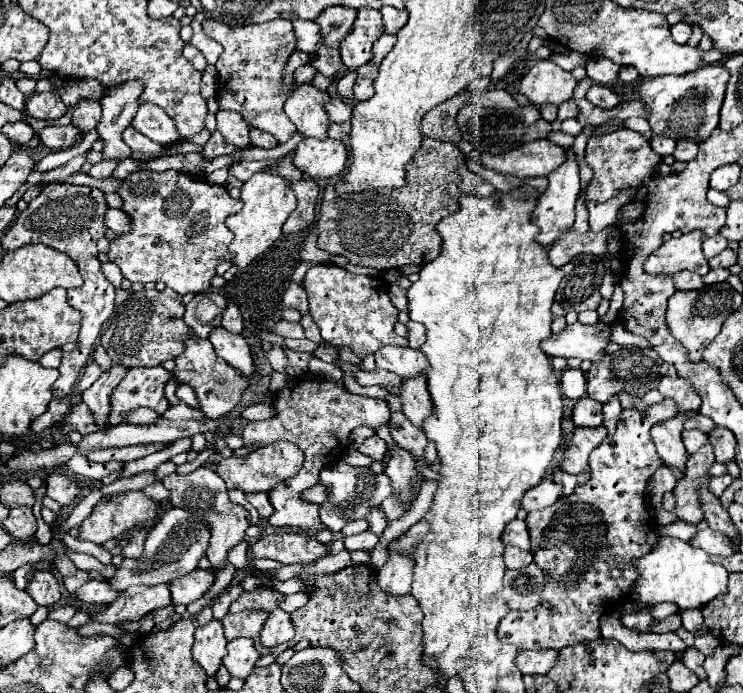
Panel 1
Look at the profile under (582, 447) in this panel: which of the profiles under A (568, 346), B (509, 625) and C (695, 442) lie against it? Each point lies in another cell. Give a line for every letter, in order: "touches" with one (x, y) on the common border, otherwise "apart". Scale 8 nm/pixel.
A: apart
B: touches (592, 451)
C: apart

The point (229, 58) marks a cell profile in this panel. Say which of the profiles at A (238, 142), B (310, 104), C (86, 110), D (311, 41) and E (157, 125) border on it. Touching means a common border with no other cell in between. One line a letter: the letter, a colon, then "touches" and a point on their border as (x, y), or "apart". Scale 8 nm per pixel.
A: touches (239, 113)
B: touches (286, 113)
C: apart
D: touches (294, 34)
E: apart

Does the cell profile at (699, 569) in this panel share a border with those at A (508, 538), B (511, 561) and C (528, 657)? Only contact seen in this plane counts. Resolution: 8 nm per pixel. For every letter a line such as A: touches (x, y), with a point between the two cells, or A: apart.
A: apart
B: apart
C: apart

